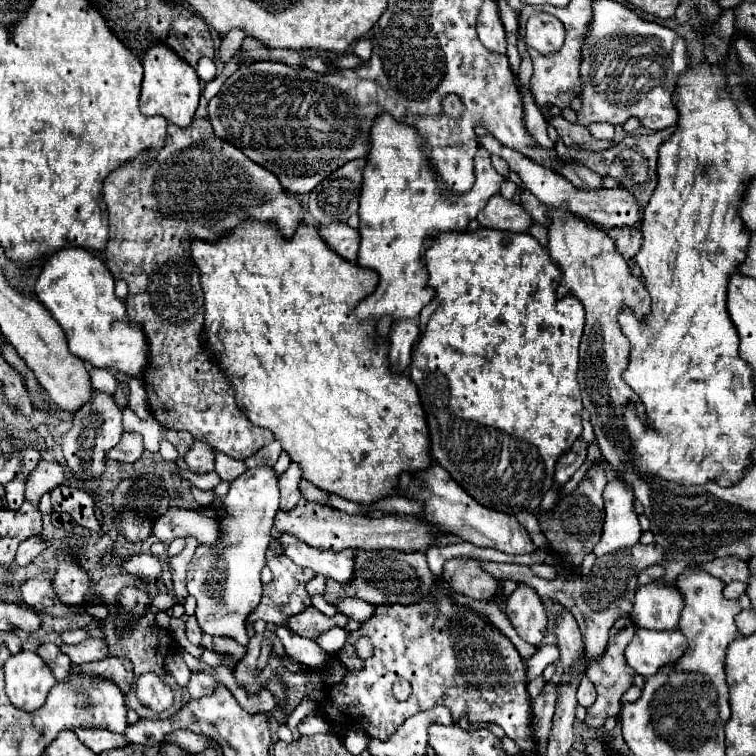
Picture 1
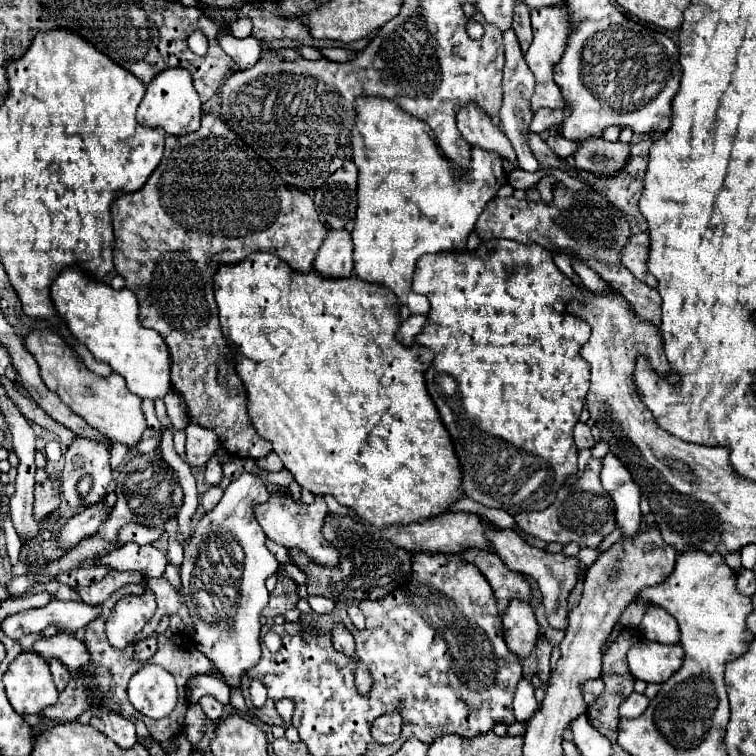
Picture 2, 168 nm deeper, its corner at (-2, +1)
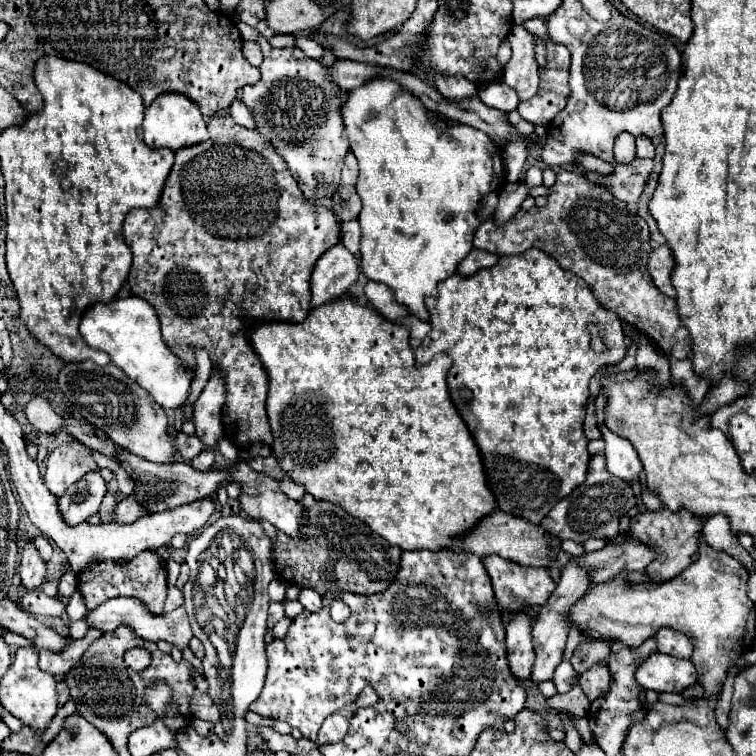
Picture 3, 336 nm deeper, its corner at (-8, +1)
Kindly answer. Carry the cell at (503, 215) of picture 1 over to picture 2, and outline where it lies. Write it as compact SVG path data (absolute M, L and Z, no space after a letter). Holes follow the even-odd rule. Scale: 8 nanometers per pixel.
M563 184L555 188L553 202L529 202L529 200L515 200L509 198L493 198L483 214L477 220L477 234L481 240L491 238L509 238L521 244L541 244L547 250L563 250L563 252L577 252L581 260L585 260L611 288L621 292L635 308L643 320L653 324L661 324L661 296L655 288L637 280L627 268L619 264L619 252L625 246L627 238L631 236L629 224L619 208L615 208L607 196L599 192L573 192L567 190Z

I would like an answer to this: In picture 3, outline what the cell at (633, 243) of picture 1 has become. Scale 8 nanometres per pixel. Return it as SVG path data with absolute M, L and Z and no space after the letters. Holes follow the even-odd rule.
M667 244L651 250L651 256L649 256L649 274L655 282L655 286L667 294L669 298L675 298L675 288L671 284L671 272L675 268L675 260L673 260L673 254L671 254L671 248Z

